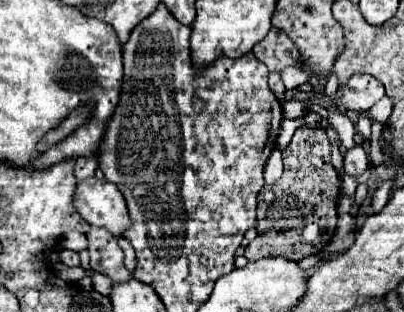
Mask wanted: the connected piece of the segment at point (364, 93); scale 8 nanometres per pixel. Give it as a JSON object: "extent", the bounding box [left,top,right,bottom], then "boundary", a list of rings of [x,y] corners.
{"extent":[340,76,384,114],"boundary":[[[352,76],[350,82],[340,88],[340,94],[340,108],[362,114],[384,96],[384,86],[372,76]]]}

